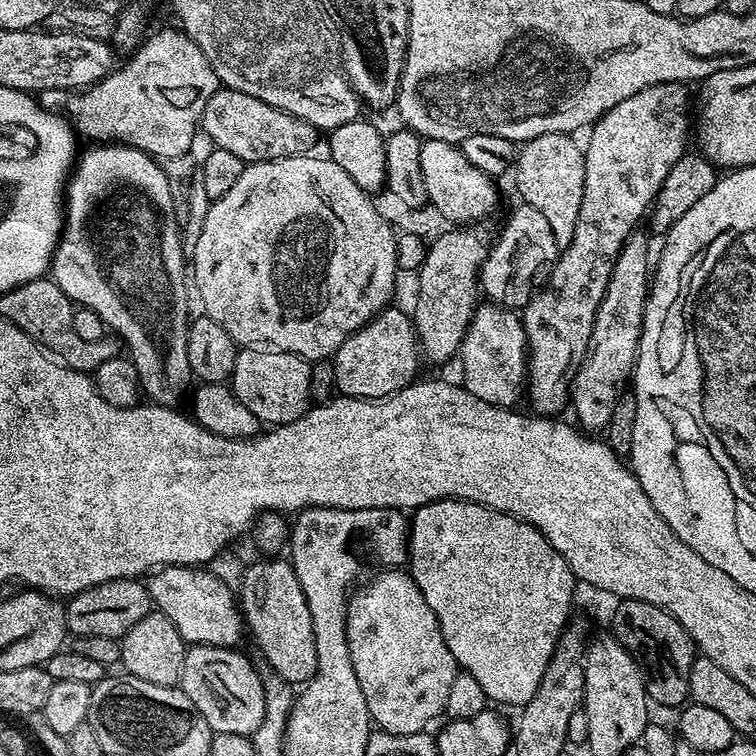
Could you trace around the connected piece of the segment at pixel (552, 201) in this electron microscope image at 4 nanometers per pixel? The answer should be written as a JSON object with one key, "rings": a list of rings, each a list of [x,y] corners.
{"rings":[[[555,132],[554,134],[542,134],[538,138],[533,140],[525,140],[519,145],[516,162],[514,165],[514,173],[516,172],[516,188],[520,191],[520,200],[525,204],[534,206],[536,210],[546,218],[546,222],[550,222],[550,230],[554,234],[554,239],[558,242],[560,249],[565,249],[568,247],[570,238],[574,238],[574,222],[578,220],[578,209],[582,206],[582,194],[584,193],[584,183],[586,182],[586,170],[584,169],[584,150],[583,147],[578,143],[575,144],[573,137],[566,132]]]}

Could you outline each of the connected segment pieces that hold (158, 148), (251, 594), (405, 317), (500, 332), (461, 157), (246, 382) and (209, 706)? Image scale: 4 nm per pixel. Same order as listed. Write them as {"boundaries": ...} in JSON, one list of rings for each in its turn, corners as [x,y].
{"boundaries":[[[[173,27],[160,30],[152,35],[152,33],[141,43],[141,45],[135,49],[133,56],[130,58],[132,60],[128,61],[120,70],[115,69],[108,73],[103,79],[99,81],[98,84],[93,84],[85,90],[76,90],[69,95],[65,89],[59,88],[58,90],[46,90],[45,92],[39,93],[38,103],[41,107],[47,110],[64,110],[68,104],[68,112],[66,111],[66,119],[69,124],[72,125],[72,131],[76,133],[77,137],[84,138],[86,136],[88,139],[92,140],[90,142],[121,142],[127,143],[131,147],[136,147],[143,152],[146,152],[149,156],[163,160],[174,160],[176,158],[182,157],[192,146],[194,142],[194,136],[200,128],[200,116],[205,110],[205,104],[213,97],[217,89],[220,87],[217,75],[214,74],[213,67],[210,66],[209,60],[202,50],[197,46],[193,40],[185,35],[185,33],[178,28]]],[[[260,558],[257,564],[249,563],[238,589],[238,603],[247,631],[256,639],[258,652],[266,656],[269,666],[293,686],[303,686],[314,678],[318,666],[318,650],[314,650],[314,622],[310,606],[306,606],[306,594],[298,586],[298,574],[294,574],[287,559]]],[[[389,306],[348,336],[342,346],[338,346],[332,366],[335,391],[354,400],[383,400],[385,396],[392,396],[413,383],[420,364],[420,341],[416,338],[411,315]]],[[[491,302],[481,303],[472,313],[458,353],[465,390],[482,402],[490,402],[490,406],[515,409],[526,388],[527,359],[528,339],[521,317],[515,311]]],[[[424,140],[420,145],[422,150],[422,178],[426,178],[426,194],[428,204],[436,207],[436,212],[444,220],[449,220],[452,226],[472,226],[483,216],[488,216],[496,208],[496,188],[493,177],[482,174],[476,166],[466,162],[466,154],[455,144],[441,140]]],[[[248,346],[237,351],[234,370],[230,377],[232,393],[254,414],[264,426],[289,424],[303,416],[310,407],[310,374],[312,364],[289,352],[261,350]]],[[[205,644],[191,645],[184,654],[179,687],[184,689],[190,702],[194,702],[194,706],[202,714],[202,718],[206,718],[213,733],[251,736],[258,730],[258,726],[262,724],[263,715],[266,714],[266,698],[263,697],[263,683],[259,674],[252,665],[251,659],[248,656],[244,657],[236,648],[206,646]]]]}

